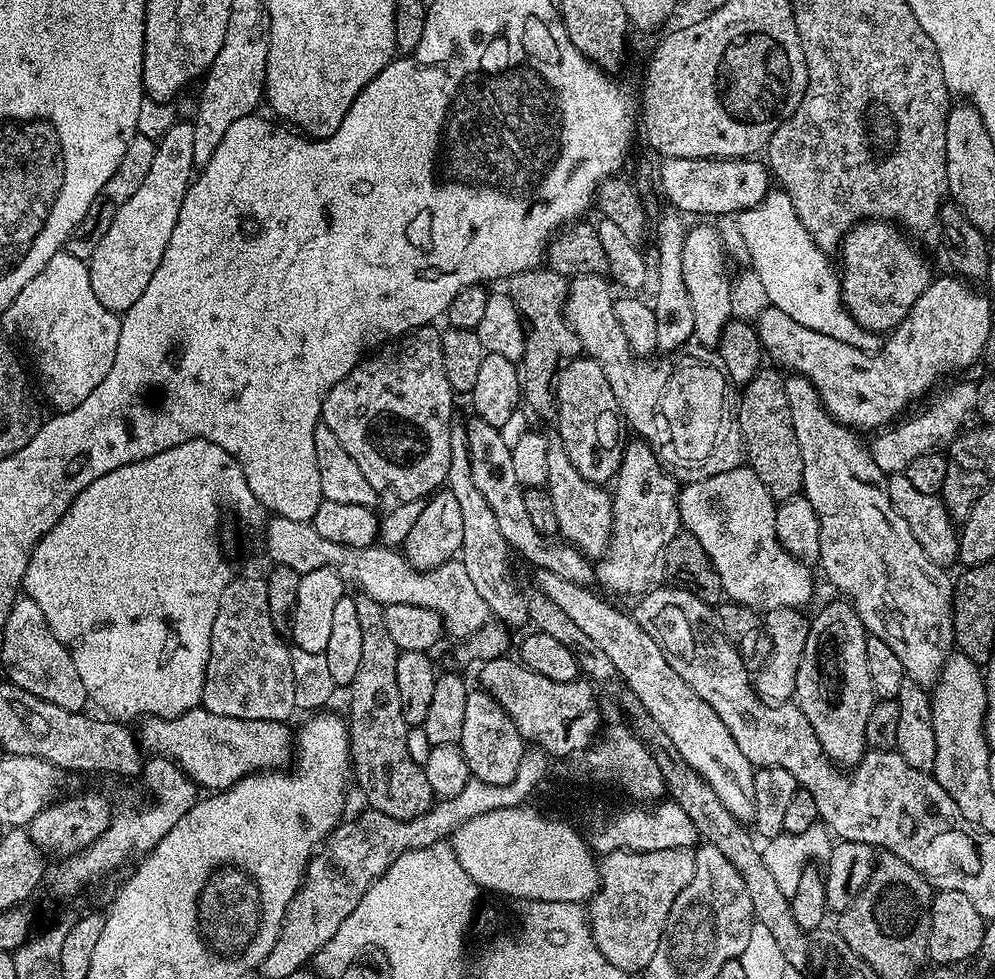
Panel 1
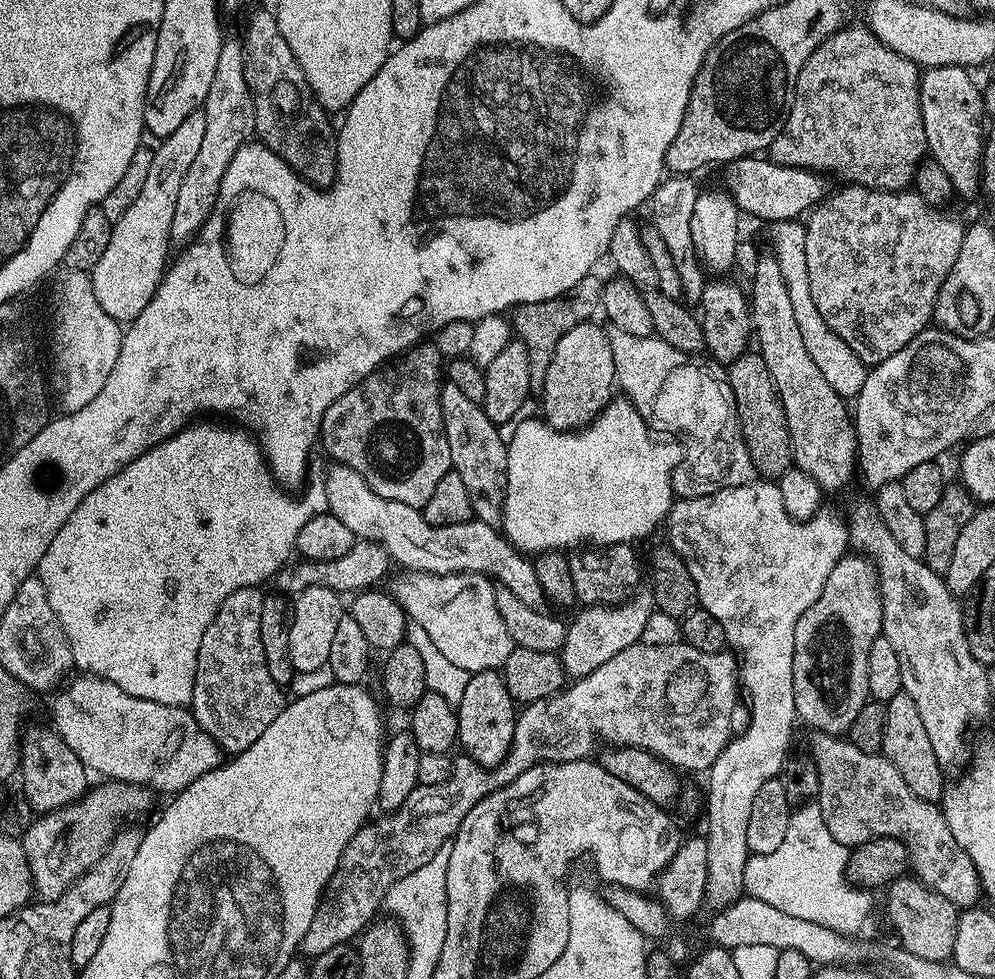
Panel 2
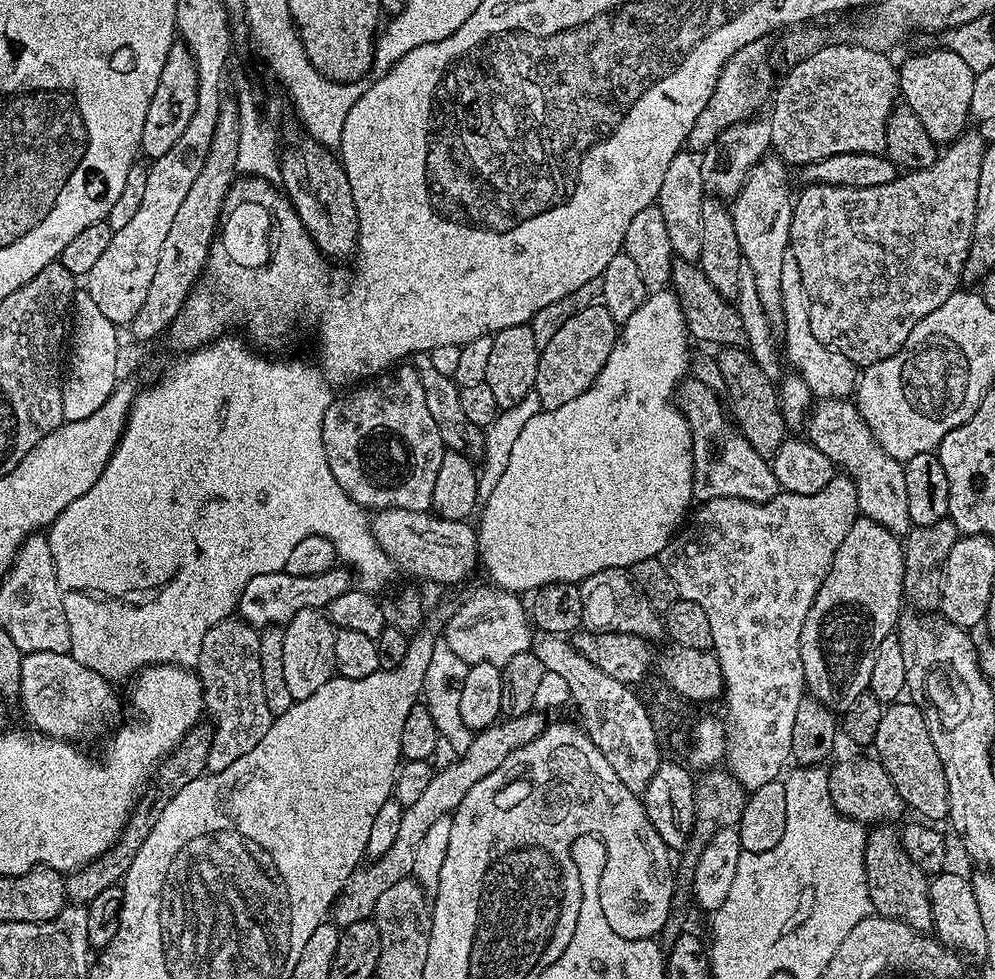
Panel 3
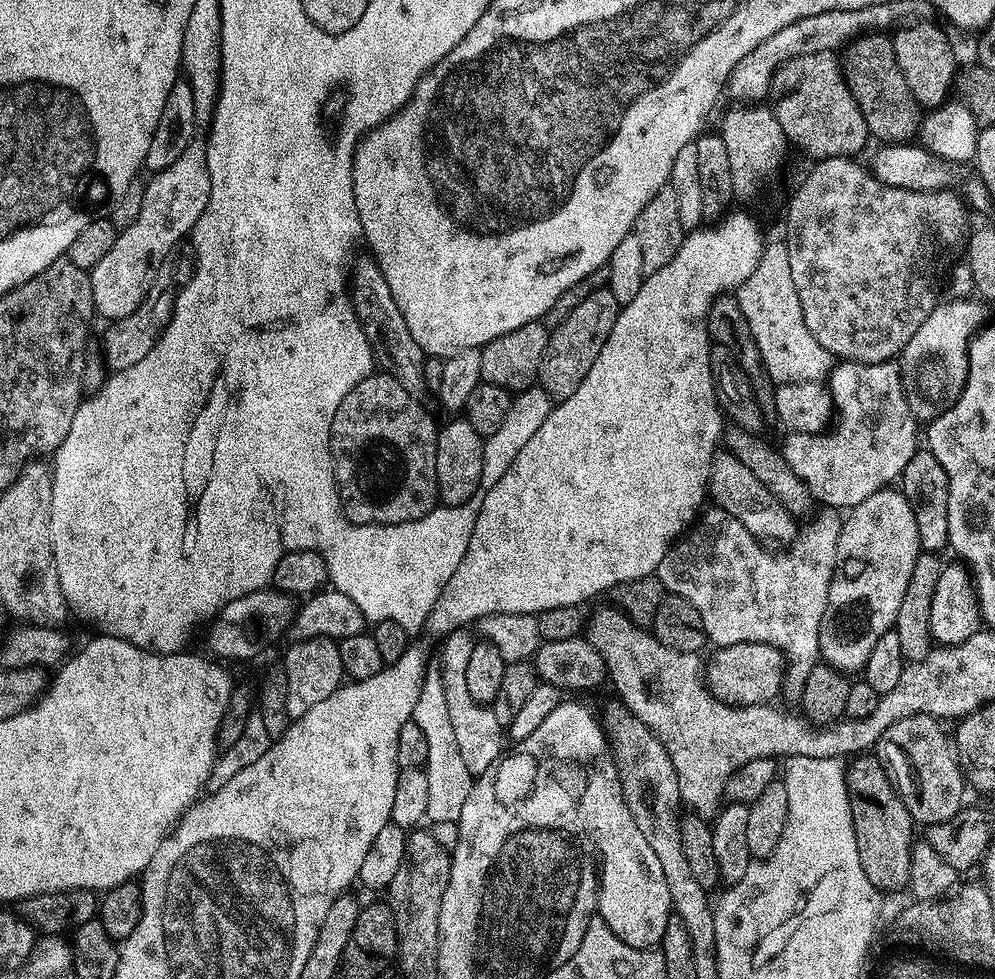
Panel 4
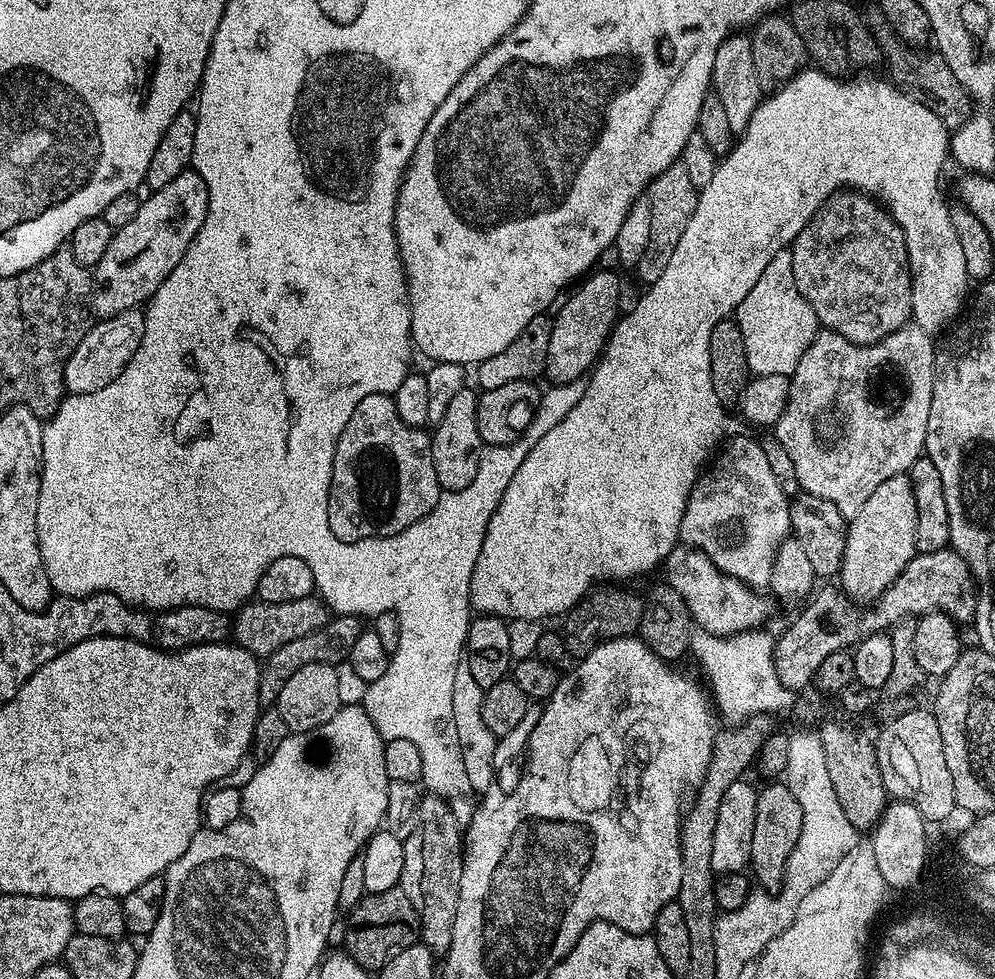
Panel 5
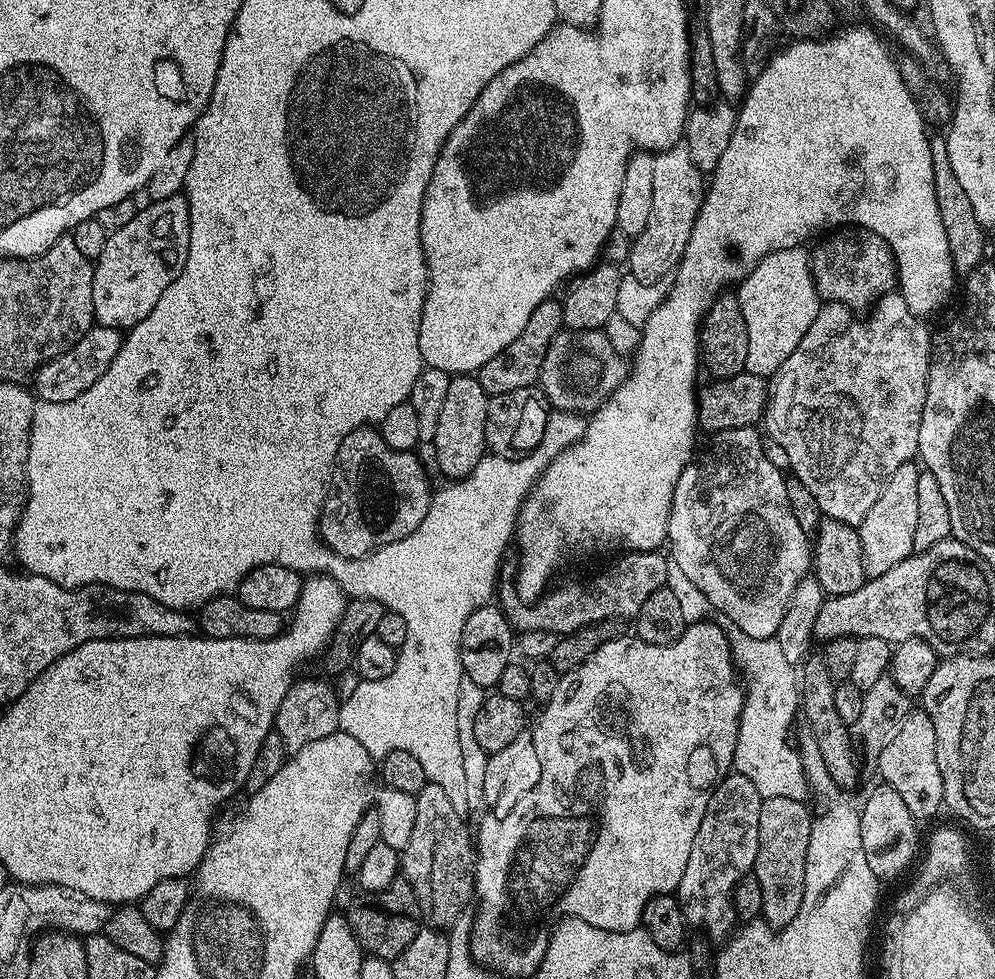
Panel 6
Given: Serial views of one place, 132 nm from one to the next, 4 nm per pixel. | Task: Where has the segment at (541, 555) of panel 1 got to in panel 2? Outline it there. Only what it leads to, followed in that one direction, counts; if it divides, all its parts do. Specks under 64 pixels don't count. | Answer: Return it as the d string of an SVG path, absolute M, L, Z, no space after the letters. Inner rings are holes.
M441 383L440 405L446 442L450 446L452 471L458 474L458 478L462 478L466 491L470 493L473 517L493 526L499 525L508 477L508 446L505 437L500 437L501 429L490 422L490 418L486 418L483 407L470 402L470 398L466 398L458 386Z

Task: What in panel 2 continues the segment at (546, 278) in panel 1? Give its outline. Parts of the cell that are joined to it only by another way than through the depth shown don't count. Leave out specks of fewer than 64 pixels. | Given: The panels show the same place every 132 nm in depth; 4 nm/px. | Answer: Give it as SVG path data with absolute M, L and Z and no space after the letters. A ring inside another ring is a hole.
M590 274L582 278L582 282L578 282L578 286L574 286L565 296L515 305L510 316L510 323L514 329L515 339L521 340L526 346L526 354L530 354L530 386L534 390L543 389L550 358L554 358L554 349L557 348L558 341L562 339L562 334L595 317L592 315L600 308L600 296L604 292L604 285L603 279L599 280L596 274Z

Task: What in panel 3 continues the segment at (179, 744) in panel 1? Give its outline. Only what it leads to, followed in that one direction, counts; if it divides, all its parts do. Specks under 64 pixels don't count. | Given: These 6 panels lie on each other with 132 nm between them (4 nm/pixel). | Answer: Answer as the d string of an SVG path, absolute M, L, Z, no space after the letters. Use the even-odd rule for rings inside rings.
M29 652L22 662L18 704L24 707L24 716L32 723L29 725L35 731L42 732L45 736L53 736L56 740L76 742L79 741L79 736L88 736L91 732L98 731L107 720L112 720L119 714L120 700L112 693L112 688L108 684L111 684L109 677L98 674L96 669L90 666L82 666L80 660L76 660L67 652Z

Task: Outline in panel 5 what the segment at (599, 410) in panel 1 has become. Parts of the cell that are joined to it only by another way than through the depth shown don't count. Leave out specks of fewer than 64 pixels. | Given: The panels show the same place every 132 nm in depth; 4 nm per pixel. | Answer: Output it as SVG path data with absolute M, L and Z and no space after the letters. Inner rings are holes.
M596 270L585 275L575 285L576 293L568 296L566 306L562 306L556 313L552 322L552 333L550 334L550 350L546 354L546 366L544 371L547 379L552 384L565 384L581 379L599 361L605 343L616 326L618 311L616 307L620 304L620 280L615 271Z

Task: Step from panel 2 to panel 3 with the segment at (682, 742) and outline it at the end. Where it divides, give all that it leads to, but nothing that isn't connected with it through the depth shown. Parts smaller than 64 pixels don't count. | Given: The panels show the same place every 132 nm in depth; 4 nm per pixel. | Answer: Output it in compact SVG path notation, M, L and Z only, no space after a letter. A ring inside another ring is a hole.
M533 710L521 716L509 716L503 722L497 722L475 733L470 748L452 764L443 765L433 775L432 784L426 786L418 802L405 807L398 838L391 843L390 850L383 856L357 868L354 874L350 874L346 886L331 906L331 923L346 930L354 922L369 919L375 913L379 896L385 890L390 890L394 882L402 882L412 876L414 857L418 855L418 846L421 845L422 838L426 838L430 826L434 826L438 818L451 817L462 802L462 798L470 794L470 786L474 786L474 782L486 778L486 774L494 774L494 770L498 770L498 766L506 762L510 753L526 746L526 742L534 742L534 738L538 738L538 734L542 734L545 730L546 721L544 720L546 720L545 713Z

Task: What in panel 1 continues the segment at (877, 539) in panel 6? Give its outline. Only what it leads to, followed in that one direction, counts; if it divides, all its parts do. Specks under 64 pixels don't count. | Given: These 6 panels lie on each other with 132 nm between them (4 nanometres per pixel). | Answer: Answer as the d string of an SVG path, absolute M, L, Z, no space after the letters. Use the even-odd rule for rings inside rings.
M835 599L830 601L816 617L814 615L811 617L806 646L796 675L794 702L800 707L802 714L806 714L810 726L814 726L814 734L818 734L818 742L822 750L832 759L833 764L841 769L851 770L863 758L868 748L866 718L870 718L870 710L878 697L872 690L870 666L866 658L869 635L847 599Z

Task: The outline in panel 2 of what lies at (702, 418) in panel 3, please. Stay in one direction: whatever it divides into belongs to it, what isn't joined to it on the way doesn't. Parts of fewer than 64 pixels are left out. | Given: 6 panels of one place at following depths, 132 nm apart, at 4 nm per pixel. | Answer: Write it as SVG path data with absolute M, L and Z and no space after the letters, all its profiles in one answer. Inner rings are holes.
M735 407L728 411L728 424L724 424L724 432L711 439L701 439L692 432L683 432L682 440L692 449L683 453L682 459L672 471L672 490L679 499L698 498L706 494L714 494L723 488L735 484L749 484L757 479L758 473L750 458L750 450L740 432L740 420L736 416Z

